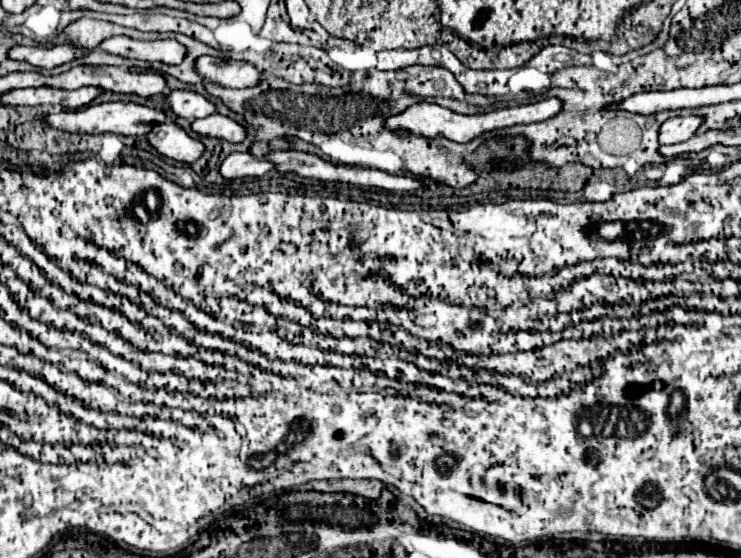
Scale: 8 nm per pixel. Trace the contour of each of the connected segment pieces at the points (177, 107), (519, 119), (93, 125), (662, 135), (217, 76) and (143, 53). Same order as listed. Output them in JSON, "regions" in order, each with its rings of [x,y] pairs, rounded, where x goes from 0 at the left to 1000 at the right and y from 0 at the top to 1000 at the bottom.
{"regions":[[[[231,163],[228,192],[239,210],[250,213],[271,213],[293,199],[293,192],[266,163]]],[[[752,174],[733,177],[733,181],[719,185],[719,188],[682,192],[682,195],[668,195],[668,199],[644,203],[644,206],[619,206],[619,203],[611,203],[609,195],[592,192],[587,185],[563,185],[563,188],[555,188],[547,203],[525,210],[522,213],[522,228],[528,235],[547,231],[547,235],[552,235],[557,242],[568,242],[568,246],[603,246],[603,249],[617,253],[617,256],[630,256],[630,253],[636,253],[636,249],[641,249],[641,246],[646,246],[646,242],[652,242],[657,235],[665,235],[665,231],[679,231],[679,228],[703,224],[703,220],[722,220],[722,217],[744,213],[757,195],[760,195],[760,181],[752,177]]],[[[136,185],[136,188],[120,188],[107,199],[82,199],[82,203],[69,203],[63,210],[63,220],[74,231],[85,231],[93,238],[123,238],[123,242],[136,242],[136,238],[158,238],[158,242],[198,242],[206,224],[220,220],[223,203],[188,188],[188,185]]],[[[927,206],[927,210],[908,210],[897,217],[889,231],[889,256],[892,260],[906,260],[906,256],[919,256],[927,253],[938,242],[943,224],[951,213],[946,206]]],[[[269,102],[263,120],[277,142],[285,142],[287,149],[298,149],[301,156],[344,156],[355,142],[355,131],[331,109]]],[[[150,66],[136,77],[136,88],[174,106],[217,109],[225,116],[242,116],[252,99],[250,81],[244,81],[239,70],[185,73],[177,66]]]]}

